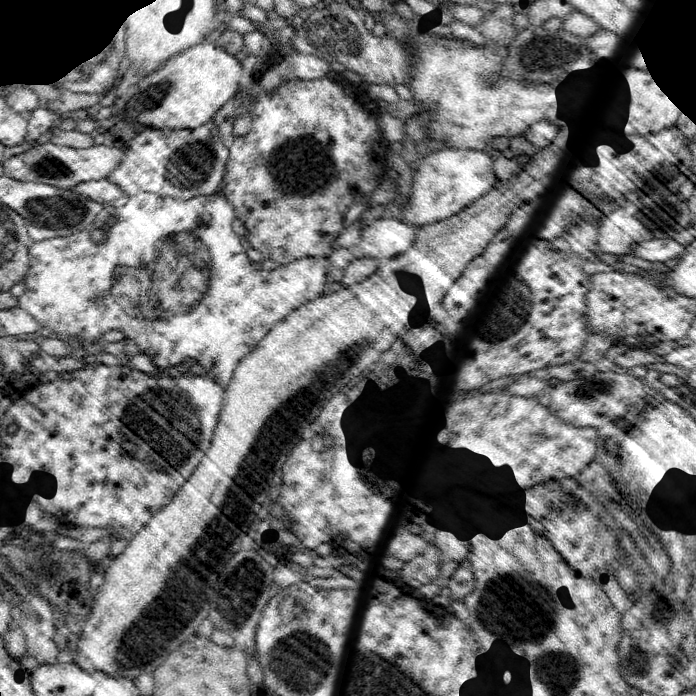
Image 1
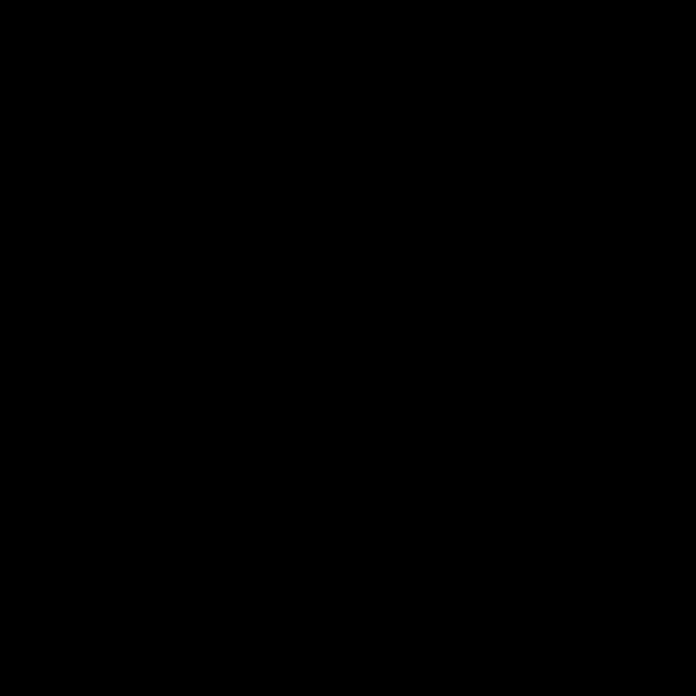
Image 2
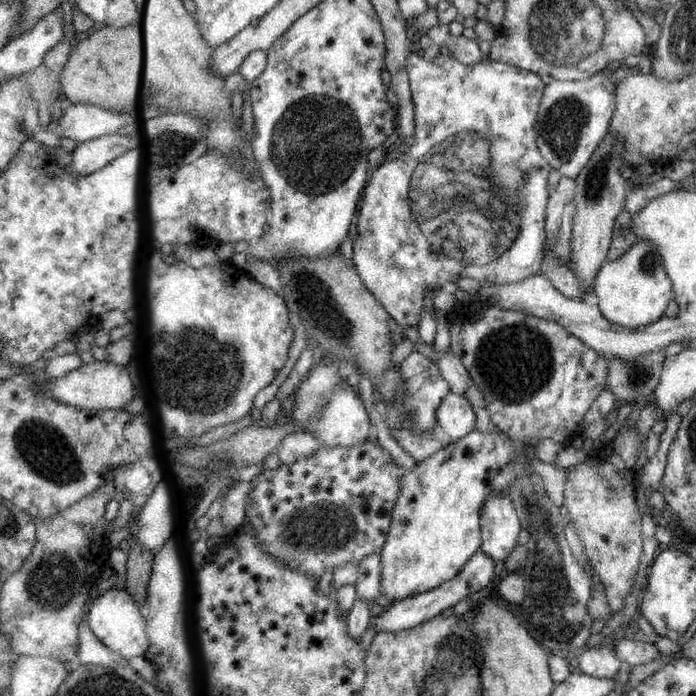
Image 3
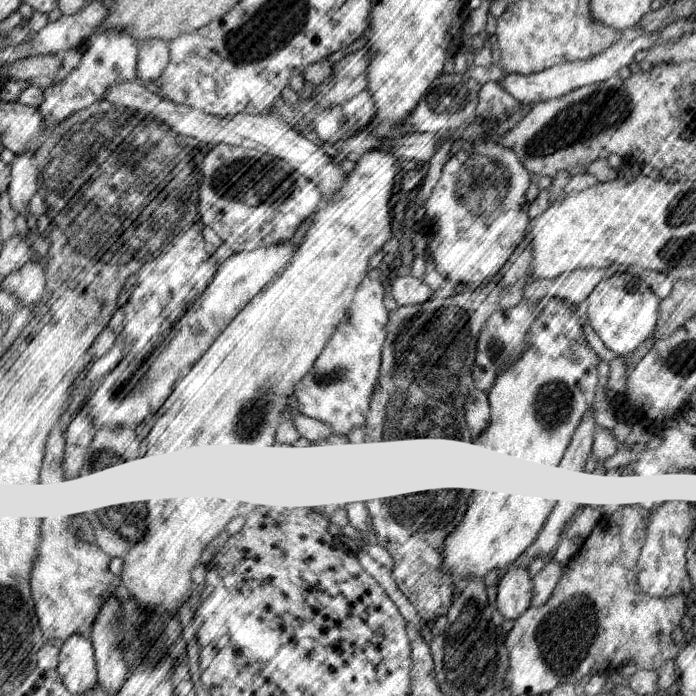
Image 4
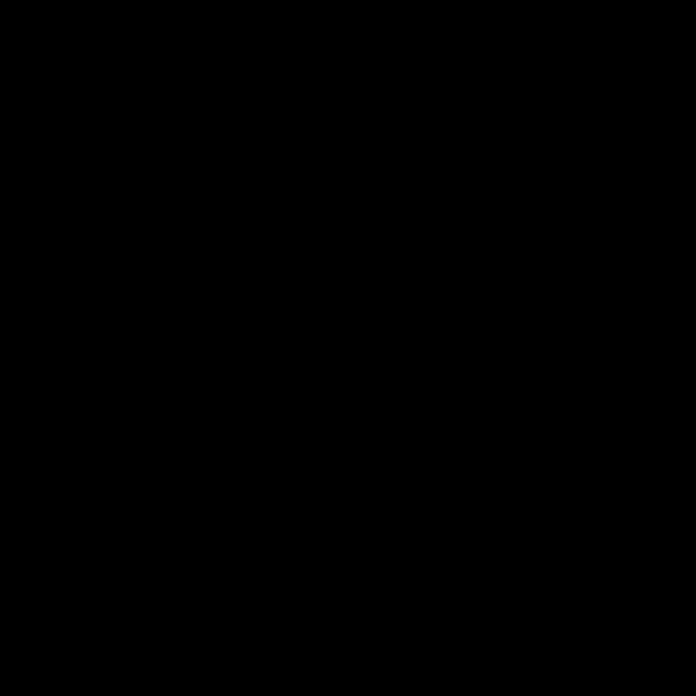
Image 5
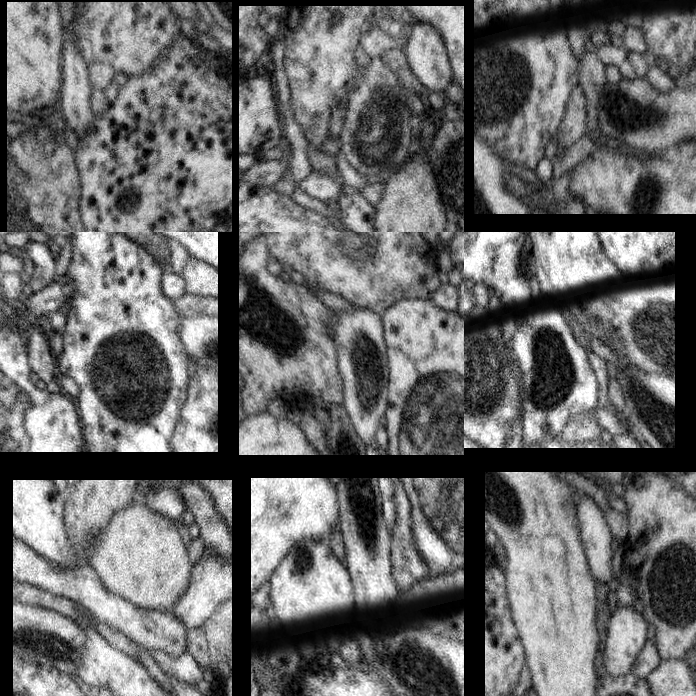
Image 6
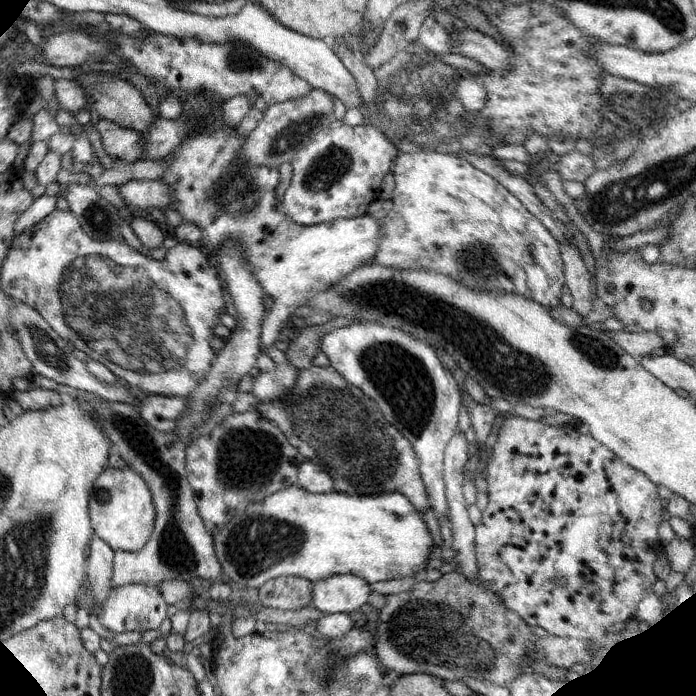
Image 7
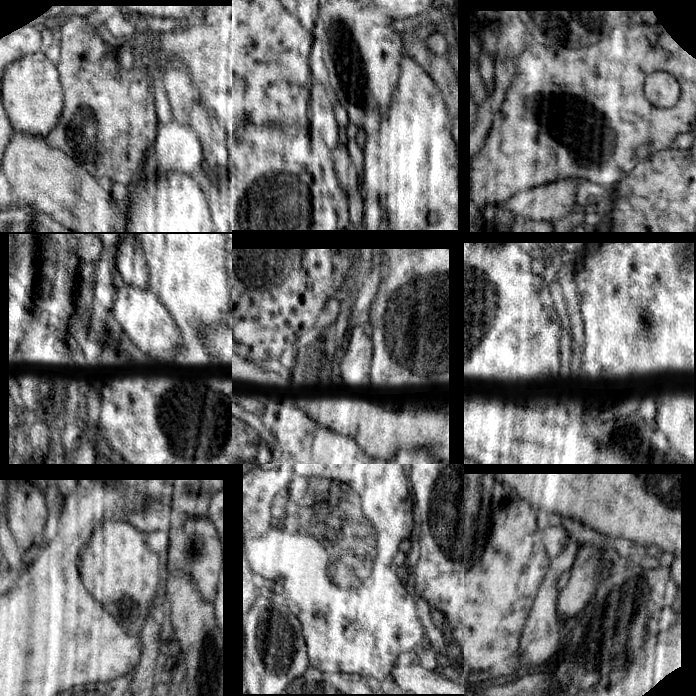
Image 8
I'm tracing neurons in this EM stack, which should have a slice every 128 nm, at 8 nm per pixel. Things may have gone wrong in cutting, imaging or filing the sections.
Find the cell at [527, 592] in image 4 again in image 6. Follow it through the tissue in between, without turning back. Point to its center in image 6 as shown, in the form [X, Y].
[426, 51]

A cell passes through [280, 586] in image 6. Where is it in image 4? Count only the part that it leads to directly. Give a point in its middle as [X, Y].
[622, 311]

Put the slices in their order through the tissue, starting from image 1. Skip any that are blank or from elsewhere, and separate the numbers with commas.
1, 8, 3, 6, 7, 4

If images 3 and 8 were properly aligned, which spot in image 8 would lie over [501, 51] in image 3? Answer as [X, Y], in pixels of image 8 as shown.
[365, 685]

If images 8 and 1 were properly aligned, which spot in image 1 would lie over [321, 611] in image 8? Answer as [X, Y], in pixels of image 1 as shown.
[83, 261]

